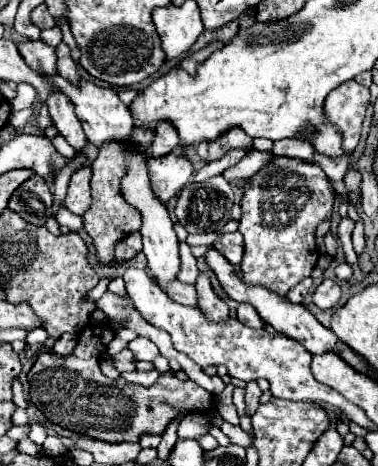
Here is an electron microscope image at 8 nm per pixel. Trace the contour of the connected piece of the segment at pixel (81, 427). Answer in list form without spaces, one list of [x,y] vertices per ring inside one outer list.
[[[95,325],[79,335],[75,351],[61,357],[45,351],[29,371],[31,401],[55,425],[107,443],[139,443],[143,435],[163,435],[167,425],[187,413],[207,413],[215,409],[213,393],[193,381],[159,379],[151,387],[133,385],[125,379],[109,379],[99,371],[99,357],[113,339],[109,325]]]

